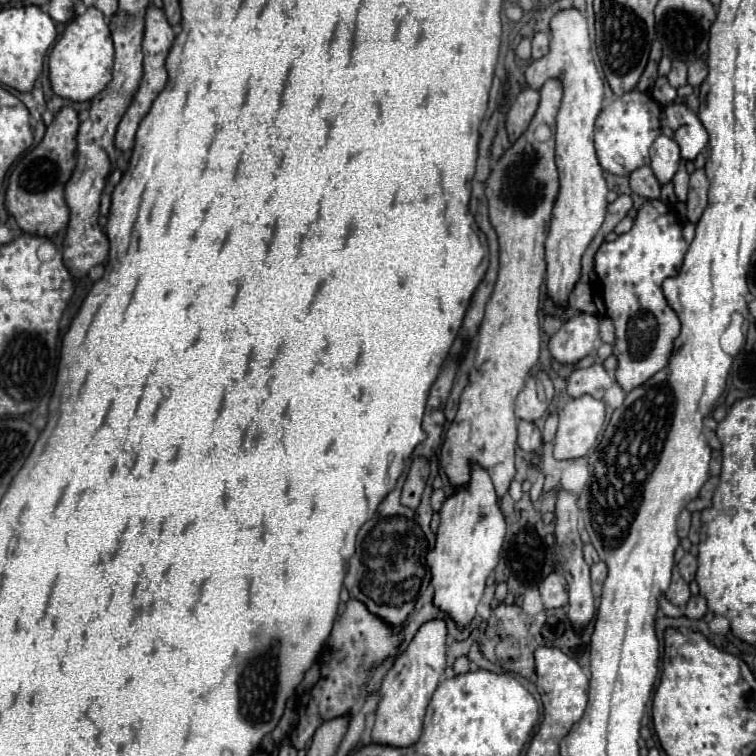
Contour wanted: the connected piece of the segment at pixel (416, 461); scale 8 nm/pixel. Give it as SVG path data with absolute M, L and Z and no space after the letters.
M423 456L413 458L405 486L403 486L403 494L401 494L401 504L407 508L417 508L421 502L421 494L425 488L425 482L429 478L429 462Z

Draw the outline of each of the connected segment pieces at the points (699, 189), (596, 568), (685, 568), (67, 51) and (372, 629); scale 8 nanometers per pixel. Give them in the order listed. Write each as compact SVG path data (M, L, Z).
M697 168L691 174L691 182L689 182L689 198L687 198L687 218L691 224L695 224L705 206L707 206L707 190L709 190L709 180L705 176L703 168Z
M603 562L591 566L591 582L593 582L593 594L595 594L595 598L601 596L601 586L603 586L605 574L607 574L607 566Z
M685 554L681 560L679 560L679 564L677 564L677 568L679 568L679 572L681 572L681 576L687 580L687 582L691 582L693 578L695 578L695 570L697 570L697 558L693 556L693 554Z
M87 8L85 14L73 18L63 36L49 54L49 78L53 92L73 102L85 102L97 96L111 82L113 68L113 40L105 16L97 8Z
M349 600L347 602L347 608L335 620L331 638L329 638L329 642L327 642L327 646L325 646L325 650L319 658L321 680L309 692L307 704L299 704L299 724L297 724L297 728L293 730L293 734L289 738L291 744L297 750L303 750L303 748L307 750L311 746L315 730L323 722L345 716L345 714L351 712L353 704L361 696L361 688L365 684L367 672L373 666L383 664L389 656L391 658L397 656L395 640L399 640L399 636L401 636L401 628L391 626L385 620L381 620L379 616L371 614L363 602L359 602L359 600Z

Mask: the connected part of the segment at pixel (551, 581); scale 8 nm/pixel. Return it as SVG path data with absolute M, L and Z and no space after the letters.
M551 572L543 580L539 592L545 608L563 608L567 604L567 582L557 572Z

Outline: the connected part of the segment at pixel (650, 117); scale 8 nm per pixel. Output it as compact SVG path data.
M625 92L605 106L597 116L595 150L599 164L611 174L631 174L639 166L649 164L649 146L657 136L661 136L661 104L647 92Z

